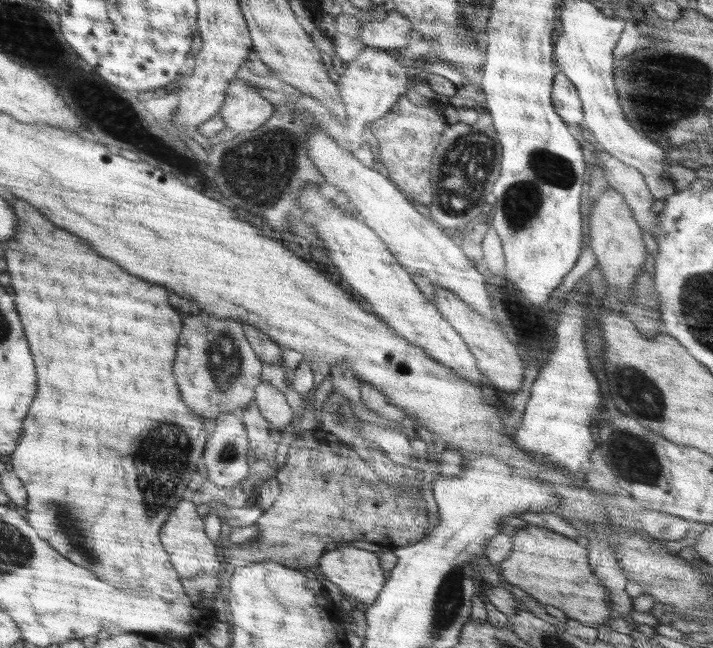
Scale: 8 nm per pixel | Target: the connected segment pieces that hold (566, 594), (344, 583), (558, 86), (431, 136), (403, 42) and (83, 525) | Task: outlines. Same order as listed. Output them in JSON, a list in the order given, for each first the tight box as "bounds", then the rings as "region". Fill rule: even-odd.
[{"bounds":[498,526,611,628],"region":[[[524,526],[511,539],[510,556],[498,564],[500,576],[505,584],[523,588],[524,592],[540,603],[555,605],[564,611],[567,617],[586,626],[598,628],[606,625],[611,618],[608,608],[609,596],[600,579],[592,574],[588,566],[588,550],[584,546],[580,546],[578,542],[566,538],[563,534],[540,526]]]},{"bounds":[319,547,386,608],"region":[[[333,547],[320,558],[319,566],[323,576],[337,584],[351,604],[354,602],[354,605],[362,606],[362,608],[371,605],[378,598],[379,592],[386,582],[378,556],[368,550]]]},{"bounds":[551,72,583,123],"region":[[[556,72],[551,90],[553,105],[558,116],[568,123],[583,122],[583,106],[578,96],[576,86],[566,78],[566,75]]]},{"bounds":[370,96,446,206],"region":[[[406,96],[400,97],[384,116],[374,120],[370,126],[372,134],[378,140],[380,160],[386,166],[388,176],[415,203],[426,206],[431,204],[433,191],[429,179],[431,158],[440,144],[442,130],[446,127],[442,111],[416,106]]]},{"bounds":[358,11,414,49],"region":[[[398,11],[387,12],[386,19],[362,25],[358,37],[364,47],[372,49],[394,49],[407,47],[412,41],[414,27],[408,17]]]},{"bounds":[6,200,206,600],"region":[[[8,200],[12,208],[16,208],[16,214],[20,216],[20,228],[16,228],[16,236],[12,240],[20,242],[8,242],[6,248],[6,262],[8,262],[8,274],[12,276],[12,286],[16,294],[16,308],[20,308],[20,320],[24,320],[24,332],[28,332],[28,340],[32,340],[32,354],[36,356],[36,372],[40,372],[40,396],[36,396],[36,404],[32,404],[32,414],[28,414],[23,420],[24,438],[20,439],[20,446],[9,455],[12,463],[12,471],[22,481],[22,485],[28,490],[28,520],[36,524],[36,532],[52,544],[52,548],[60,548],[68,560],[76,560],[76,564],[84,564],[84,568],[92,568],[100,580],[116,586],[116,588],[132,588],[140,590],[146,588],[164,600],[175,598],[187,598],[185,588],[181,585],[180,575],[170,563],[168,552],[164,550],[158,538],[158,532],[170,512],[176,508],[180,500],[187,497],[187,485],[197,474],[197,466],[202,460],[202,450],[206,444],[206,428],[200,420],[200,416],[192,414],[182,400],[176,386],[176,380],[172,376],[172,364],[176,356],[176,342],[182,330],[182,318],[174,308],[168,304],[168,294],[162,286],[148,284],[124,270],[120,270],[118,264],[112,264],[110,260],[104,260],[98,256],[88,242],[82,244],[82,240],[62,228],[56,228],[50,220],[46,220],[34,206],[30,206],[26,200]],[[62,474],[72,474],[72,480],[64,480]]]}]

